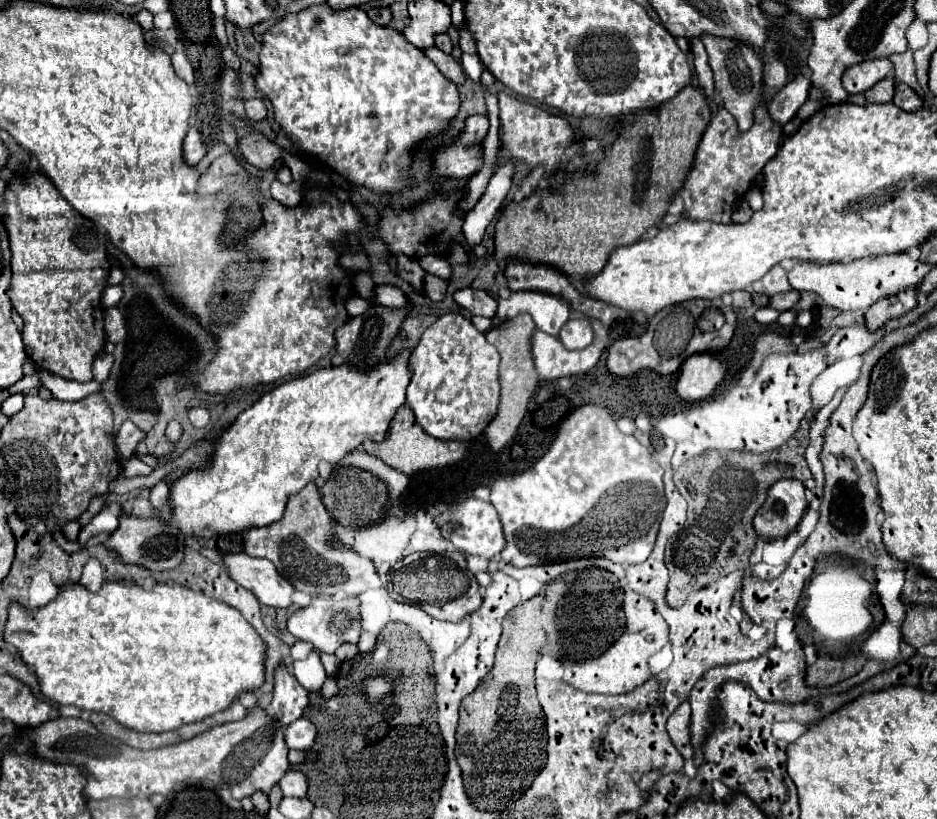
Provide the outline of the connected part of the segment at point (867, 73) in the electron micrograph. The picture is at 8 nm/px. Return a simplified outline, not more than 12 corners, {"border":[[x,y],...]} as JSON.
{"border":[[888,58],[866,60],[842,74],[848,94],[866,92],[892,72]]}

